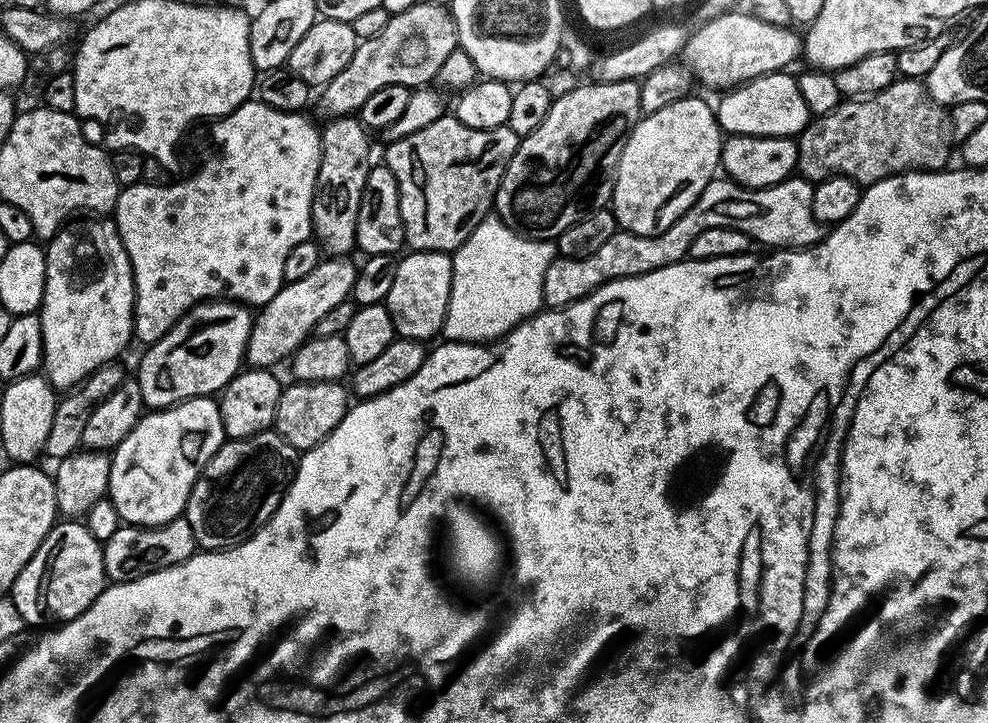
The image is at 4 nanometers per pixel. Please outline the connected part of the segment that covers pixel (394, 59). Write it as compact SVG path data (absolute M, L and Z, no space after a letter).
M417 2L410 6L410 10L389 16L386 26L382 26L382 31L374 34L374 38L357 43L354 58L350 58L346 70L323 85L320 108L328 118L350 116L359 113L362 102L366 102L370 94L382 90L382 86L401 84L409 90L415 90L431 85L440 75L442 62L446 62L459 42L451 7Z

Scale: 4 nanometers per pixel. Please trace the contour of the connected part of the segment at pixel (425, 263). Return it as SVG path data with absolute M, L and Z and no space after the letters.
M409 251L407 255L397 259L394 283L390 285L386 307L394 322L397 337L428 342L431 336L441 335L448 313L452 289L452 256L447 252L414 251Z

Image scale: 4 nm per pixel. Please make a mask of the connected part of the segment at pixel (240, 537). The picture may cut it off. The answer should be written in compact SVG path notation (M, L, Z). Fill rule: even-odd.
M274 430L259 432L250 438L225 439L224 445L216 451L214 458L210 458L210 462L194 482L188 504L184 508L183 516L194 530L197 545L204 550L233 548L235 544L251 538L271 518L274 510L278 510L282 498L292 485L297 463L296 448L290 446L290 442L286 442L286 438L282 438Z

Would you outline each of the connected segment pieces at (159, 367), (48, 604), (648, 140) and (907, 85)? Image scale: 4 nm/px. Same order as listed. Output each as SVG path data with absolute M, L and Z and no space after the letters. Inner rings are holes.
M205 300L202 304L194 305L165 336L143 349L140 373L135 373L134 379L140 384L145 409L169 408L181 404L183 400L199 396L215 397L220 393L245 363L244 351L250 338L253 319L253 313L245 305L237 304L235 300Z
M68 518L53 524L42 546L34 550L34 558L22 566L22 574L18 574L10 593L25 625L59 626L78 618L78 614L91 606L94 598L104 592L108 580L102 562L103 553L103 543L90 534L87 523Z
M698 96L682 98L658 110L658 114L641 115L628 135L616 167L616 184L610 201L616 223L623 231L657 236L670 230L717 175L722 129L713 105Z
M898 78L878 94L845 99L830 114L809 119L796 140L796 167L805 180L849 176L856 184L867 186L902 172L941 171L949 163L948 144L950 124L945 109L929 98L920 80Z

